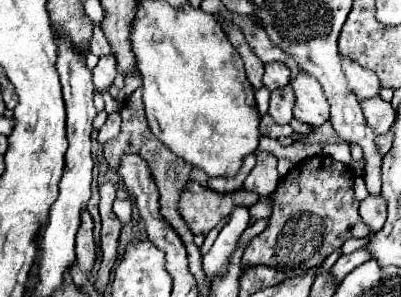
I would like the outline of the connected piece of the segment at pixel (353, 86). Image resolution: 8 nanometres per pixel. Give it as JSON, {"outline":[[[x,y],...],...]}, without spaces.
{"outline":[[[341,56],[343,62],[343,72],[347,78],[347,86],[349,90],[359,96],[359,98],[375,98],[379,94],[379,80],[375,78],[375,74],[371,74],[369,70],[363,70],[357,62],[353,62],[347,56]]]}

